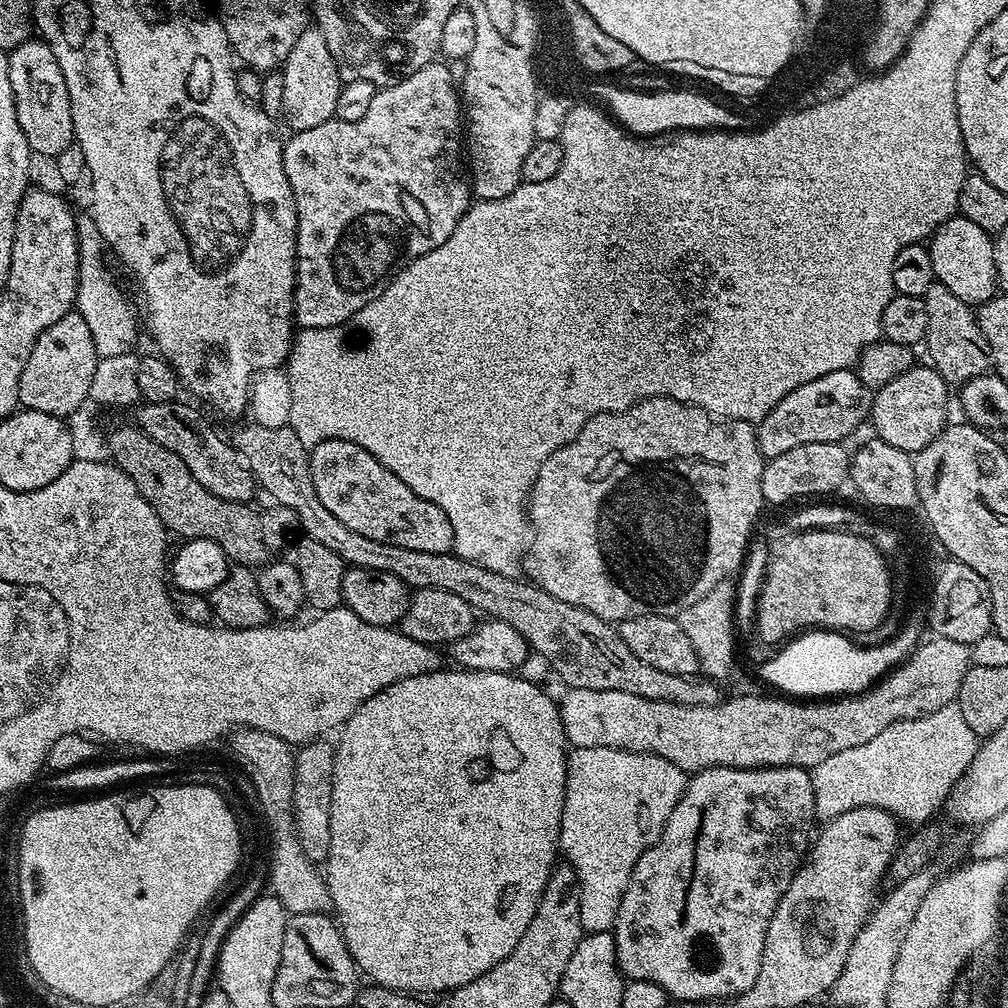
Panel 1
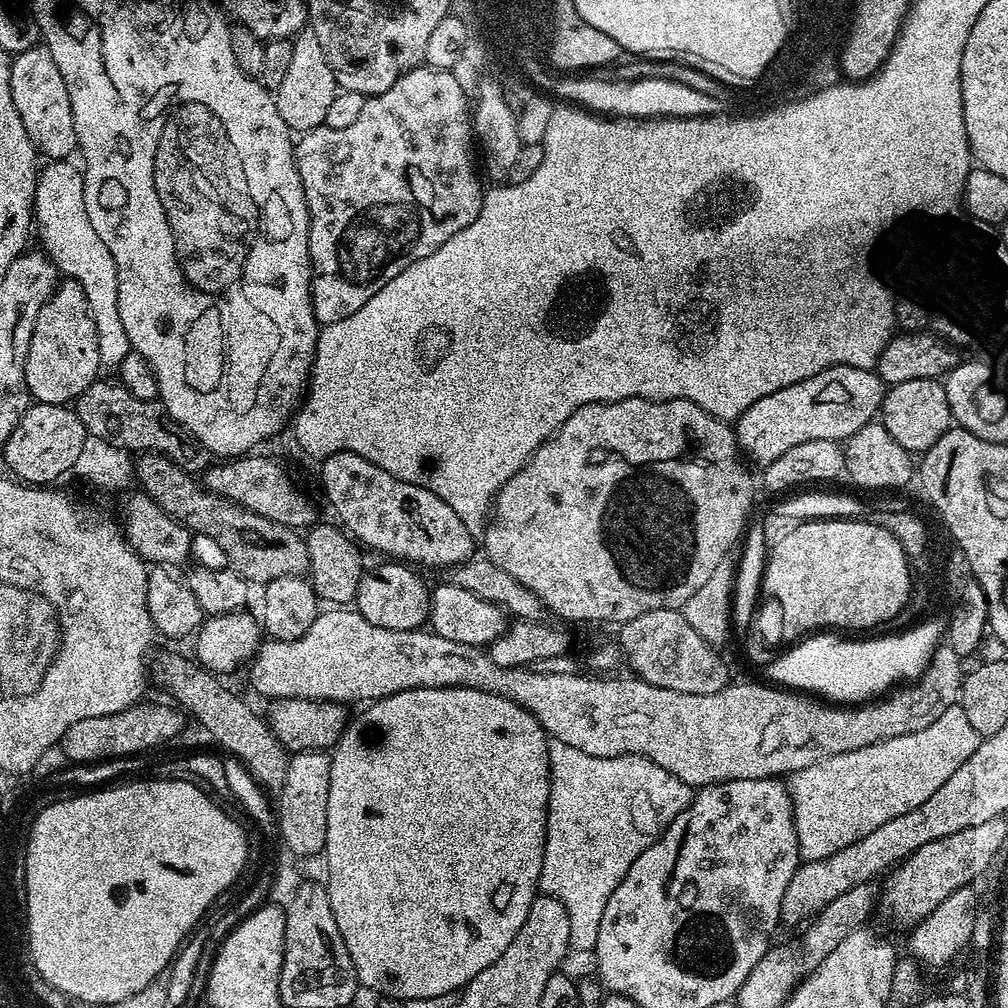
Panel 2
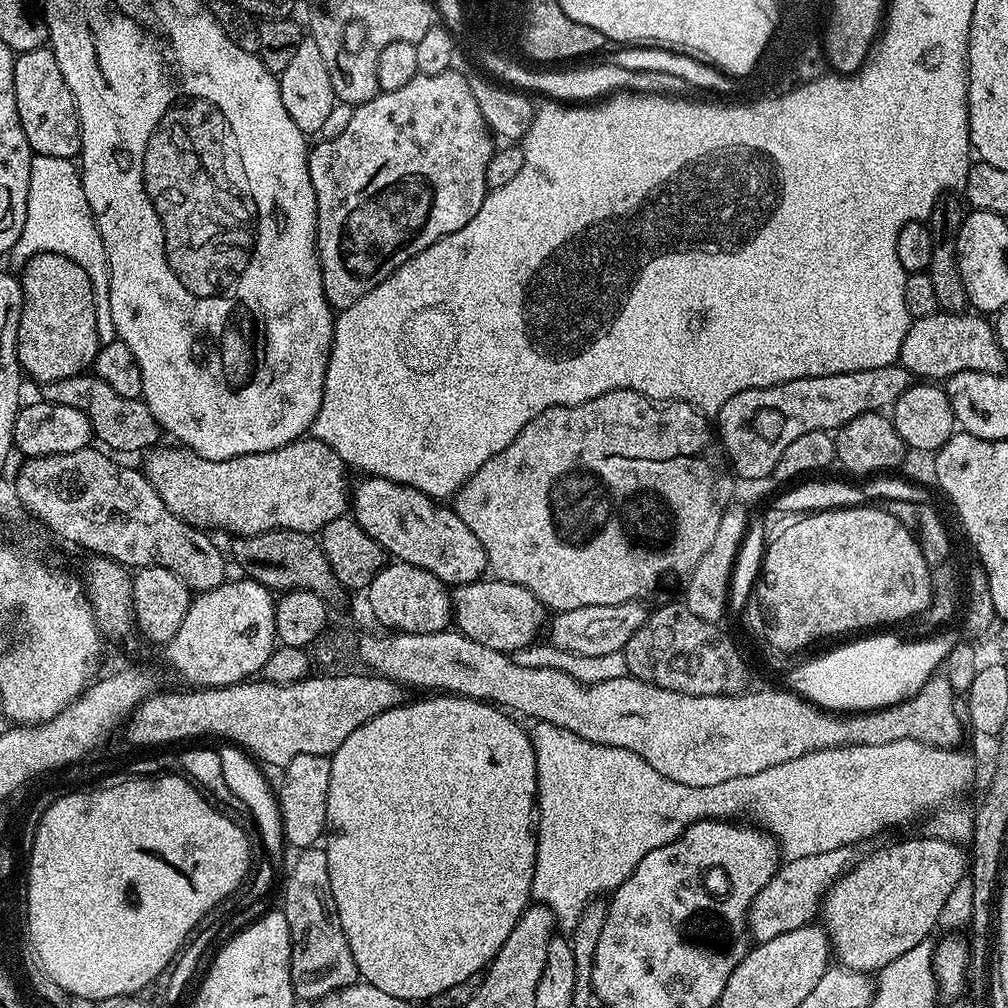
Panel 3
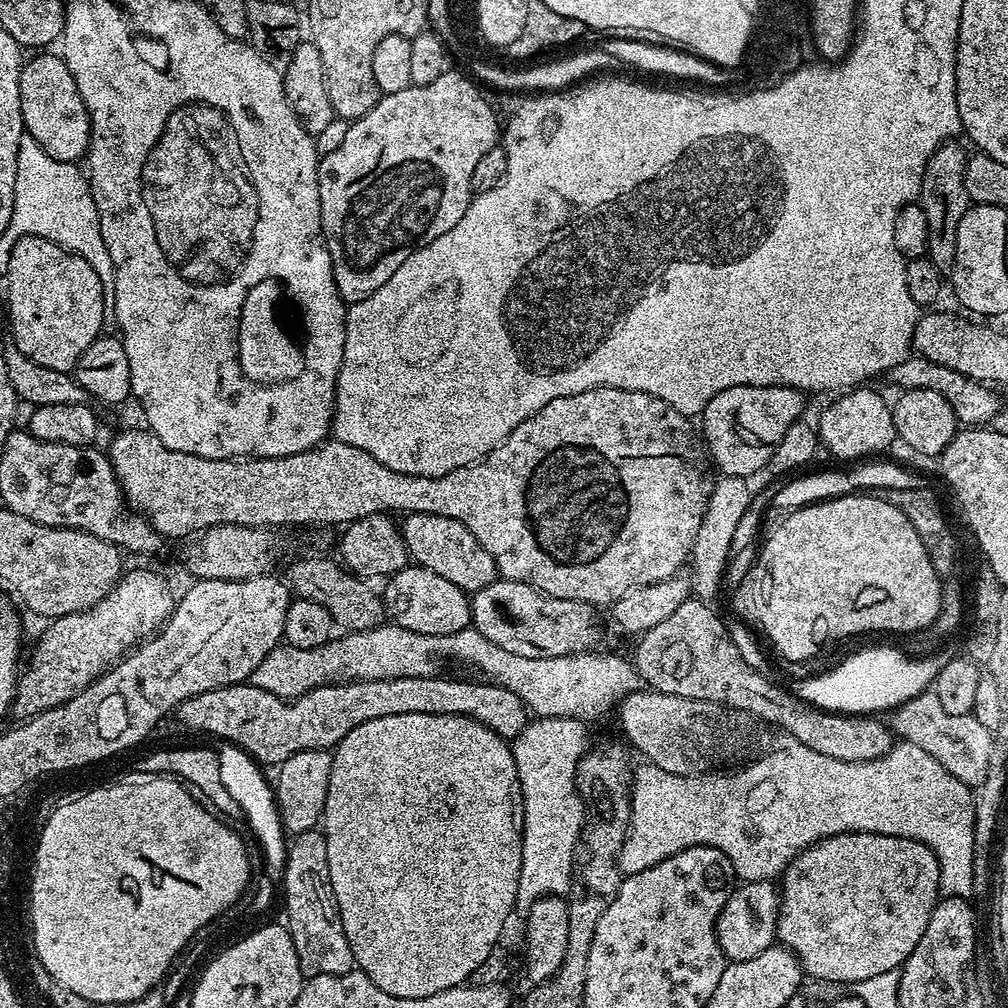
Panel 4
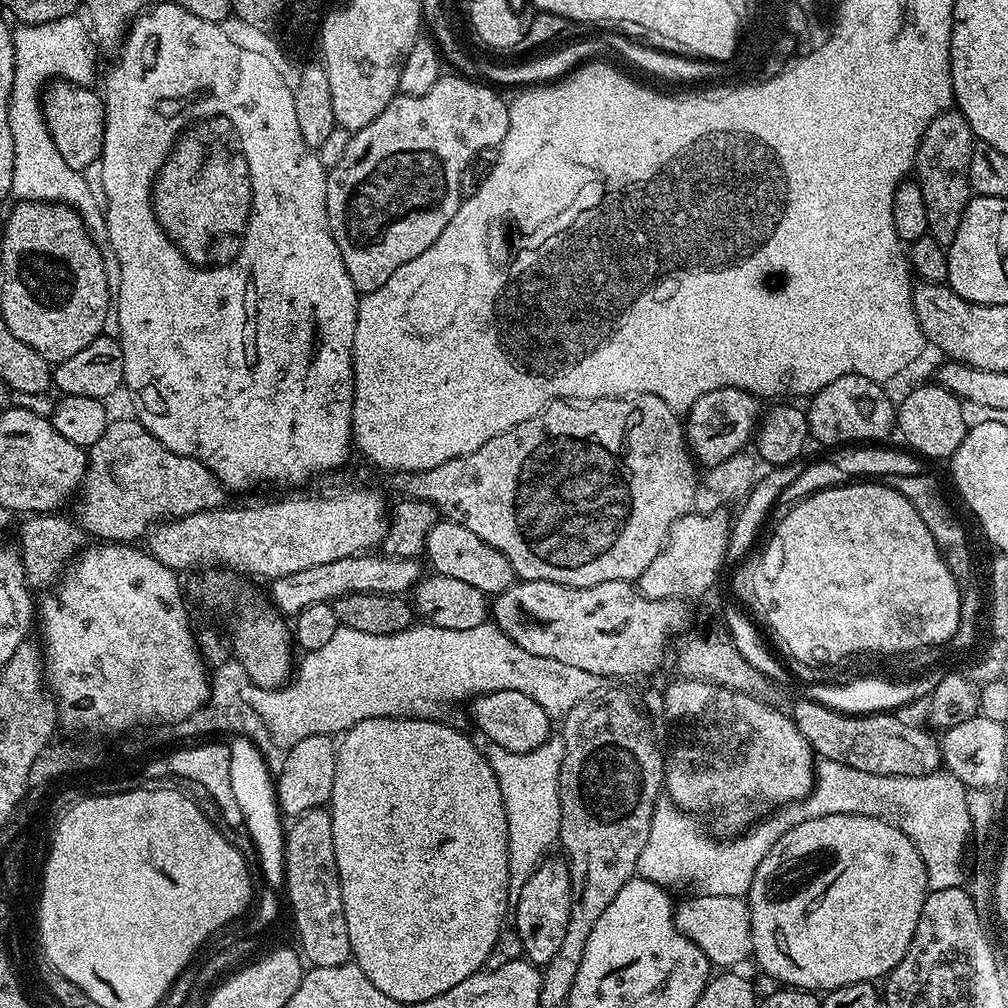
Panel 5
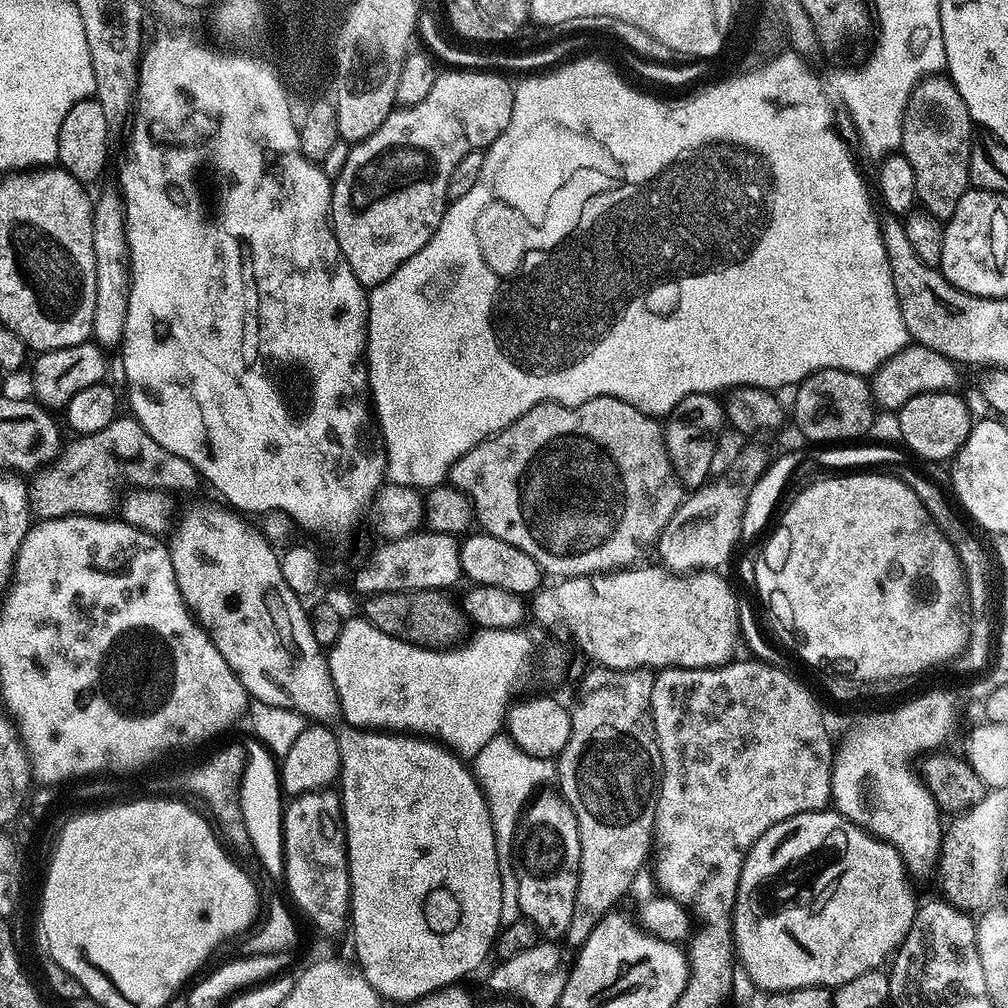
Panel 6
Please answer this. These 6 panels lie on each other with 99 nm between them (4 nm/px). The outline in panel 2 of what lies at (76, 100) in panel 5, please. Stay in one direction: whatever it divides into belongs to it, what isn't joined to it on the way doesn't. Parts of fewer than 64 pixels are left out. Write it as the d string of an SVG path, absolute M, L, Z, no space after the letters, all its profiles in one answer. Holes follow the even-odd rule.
M37 46L30 50L22 50L11 57L10 94L14 98L14 106L18 109L18 118L22 118L22 126L26 126L26 134L41 157L49 161L68 160L71 152L77 151L76 131L74 130L74 114L70 106L70 94L66 90L66 82L58 71L58 66L50 54L50 50Z

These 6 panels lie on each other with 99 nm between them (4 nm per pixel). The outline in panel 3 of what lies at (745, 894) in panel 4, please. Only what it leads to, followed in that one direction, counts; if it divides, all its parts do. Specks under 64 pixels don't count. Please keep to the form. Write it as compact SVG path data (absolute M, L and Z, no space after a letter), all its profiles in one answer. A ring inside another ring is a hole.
M853 845L838 846L838 850L826 850L826 854L810 854L810 858L794 858L784 860L779 870L758 890L754 902L748 911L748 934L753 941L769 940L778 938L778 934L786 934L790 930L798 930L803 924L811 924L817 919L822 908L822 901L825 894L834 886L838 878L842 878L856 865L858 859L857 849Z

